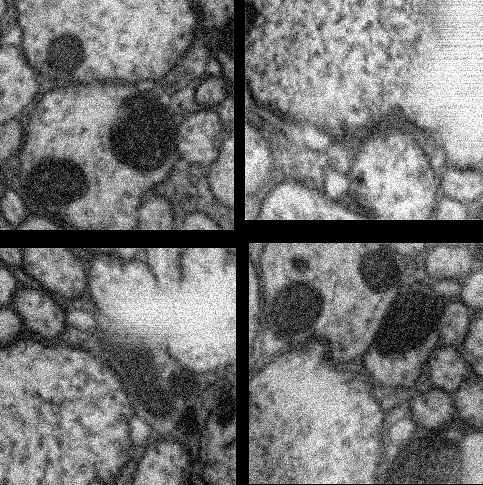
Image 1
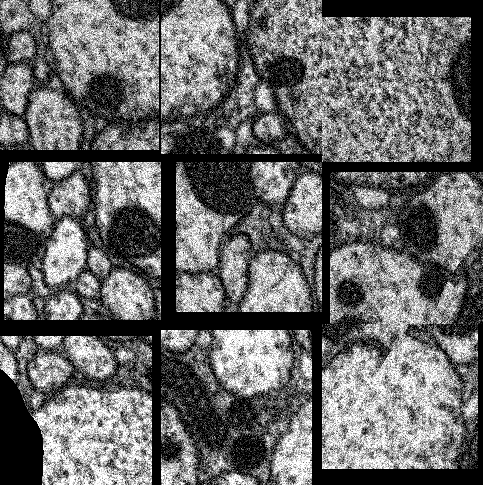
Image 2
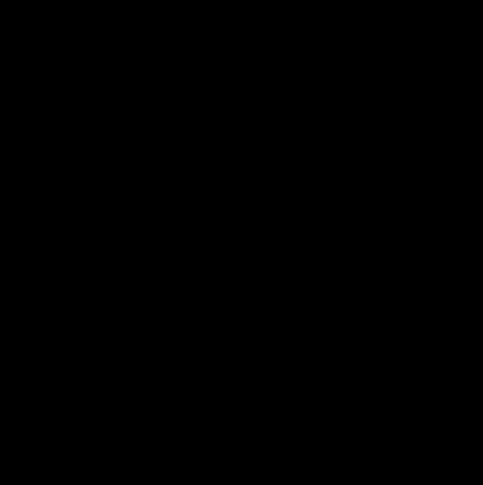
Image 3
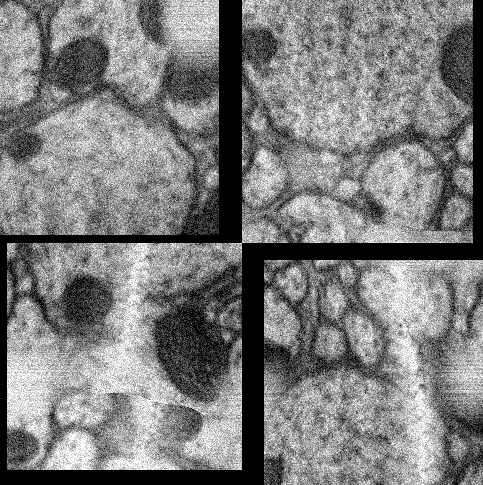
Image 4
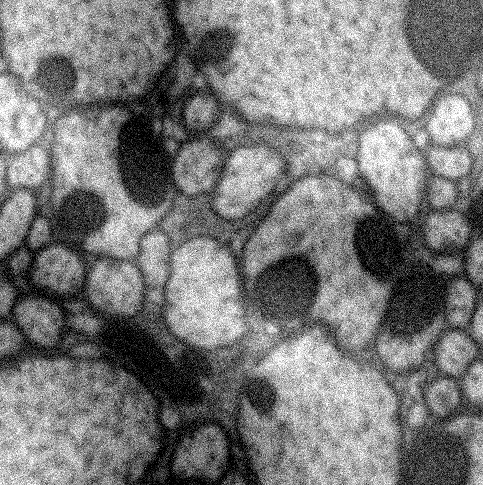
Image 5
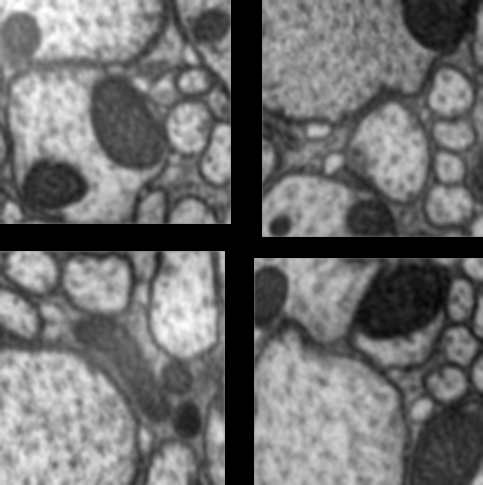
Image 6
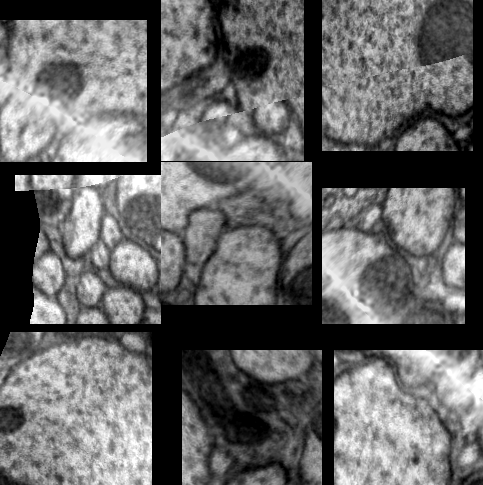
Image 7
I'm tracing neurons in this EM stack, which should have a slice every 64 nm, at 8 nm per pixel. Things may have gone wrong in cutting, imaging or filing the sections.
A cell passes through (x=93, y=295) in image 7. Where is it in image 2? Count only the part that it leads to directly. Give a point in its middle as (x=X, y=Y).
(x=63, y=309)

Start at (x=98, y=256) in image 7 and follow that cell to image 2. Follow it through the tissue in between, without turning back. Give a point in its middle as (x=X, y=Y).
(x=87, y=285)

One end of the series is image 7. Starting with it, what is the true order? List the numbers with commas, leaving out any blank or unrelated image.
7, 5, 4, 1, 6, 2

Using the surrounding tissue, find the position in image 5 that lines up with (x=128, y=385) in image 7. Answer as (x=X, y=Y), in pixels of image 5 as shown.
(x=92, y=395)

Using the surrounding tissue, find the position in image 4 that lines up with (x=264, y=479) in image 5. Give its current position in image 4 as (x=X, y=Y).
(x=8, y=229)

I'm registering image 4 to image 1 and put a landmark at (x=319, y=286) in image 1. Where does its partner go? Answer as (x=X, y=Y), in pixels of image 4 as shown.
(x=103, y=39)

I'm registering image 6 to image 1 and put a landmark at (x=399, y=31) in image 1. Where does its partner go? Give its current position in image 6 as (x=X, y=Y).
(x=377, y=26)

